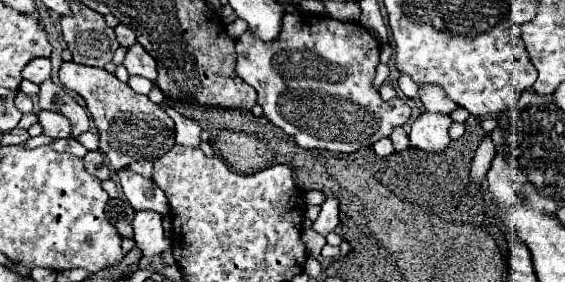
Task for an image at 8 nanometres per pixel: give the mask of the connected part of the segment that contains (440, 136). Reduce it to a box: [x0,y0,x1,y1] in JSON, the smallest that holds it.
[409,113,452,153]

